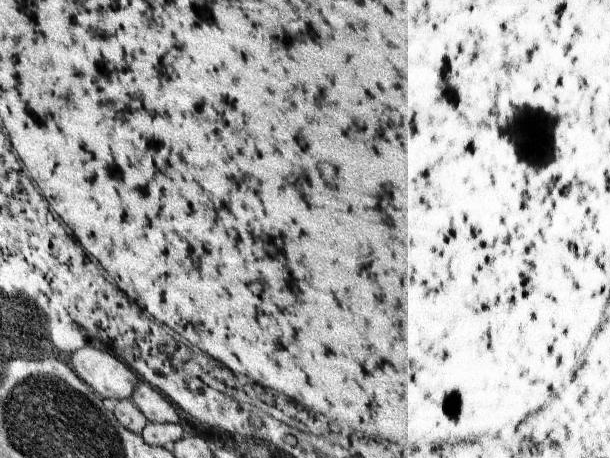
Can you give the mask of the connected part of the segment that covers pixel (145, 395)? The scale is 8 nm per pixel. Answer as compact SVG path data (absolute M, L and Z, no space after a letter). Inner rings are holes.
M146 382L136 384L136 390L131 399L150 423L178 424L178 420L180 420L176 414L176 408L166 402L166 399L160 396L160 392L150 388L150 384L146 384Z

